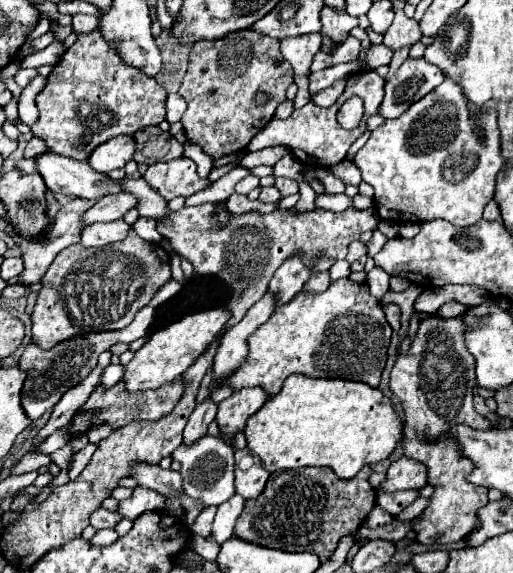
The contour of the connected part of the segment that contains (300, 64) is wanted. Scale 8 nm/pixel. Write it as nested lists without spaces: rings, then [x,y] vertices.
[[[308,34],[308,36],[296,36],[280,42],[280,52],[282,56],[290,62],[298,92],[294,99],[294,108],[301,108],[310,101],[311,94],[308,90],[308,74],[310,74],[310,64],[316,56],[316,52],[322,46],[322,36],[320,34]]]

